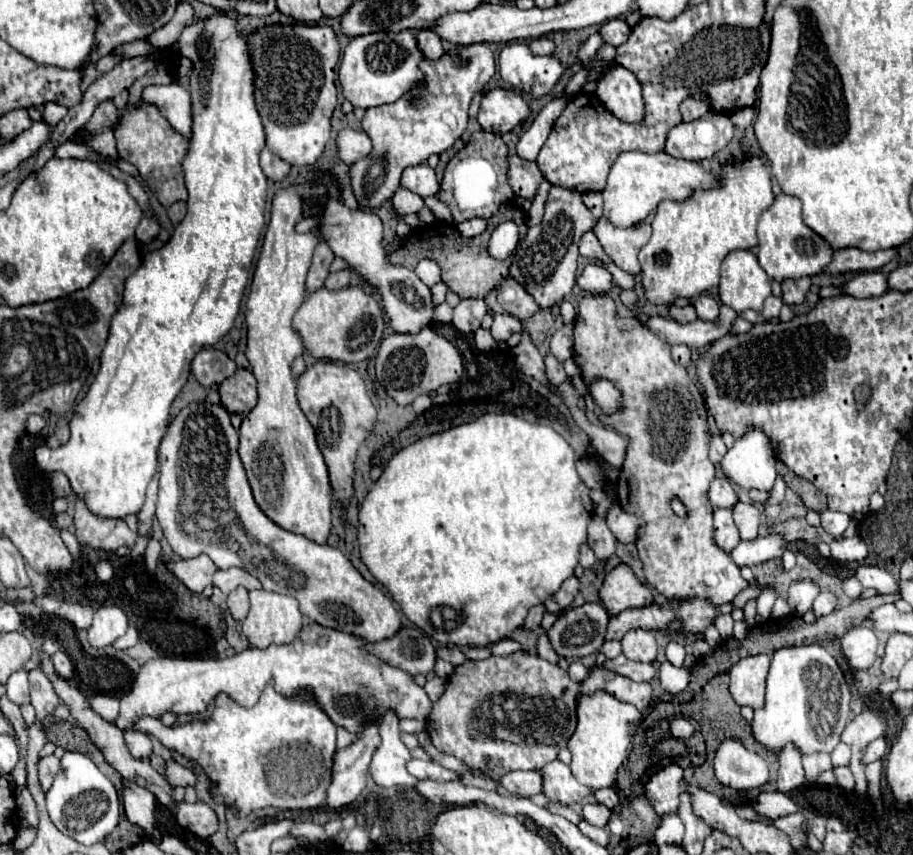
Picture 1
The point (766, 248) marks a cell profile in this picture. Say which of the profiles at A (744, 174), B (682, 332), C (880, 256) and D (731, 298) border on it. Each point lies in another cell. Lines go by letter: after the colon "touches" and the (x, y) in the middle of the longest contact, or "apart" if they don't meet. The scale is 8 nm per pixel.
A: touches (757, 222)
B: apart
C: touches (831, 260)
D: touches (761, 266)

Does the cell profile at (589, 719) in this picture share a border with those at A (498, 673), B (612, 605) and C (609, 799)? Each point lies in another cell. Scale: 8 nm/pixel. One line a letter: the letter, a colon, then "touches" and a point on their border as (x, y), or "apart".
A: touches (576, 720)
B: apart
C: touches (602, 788)

